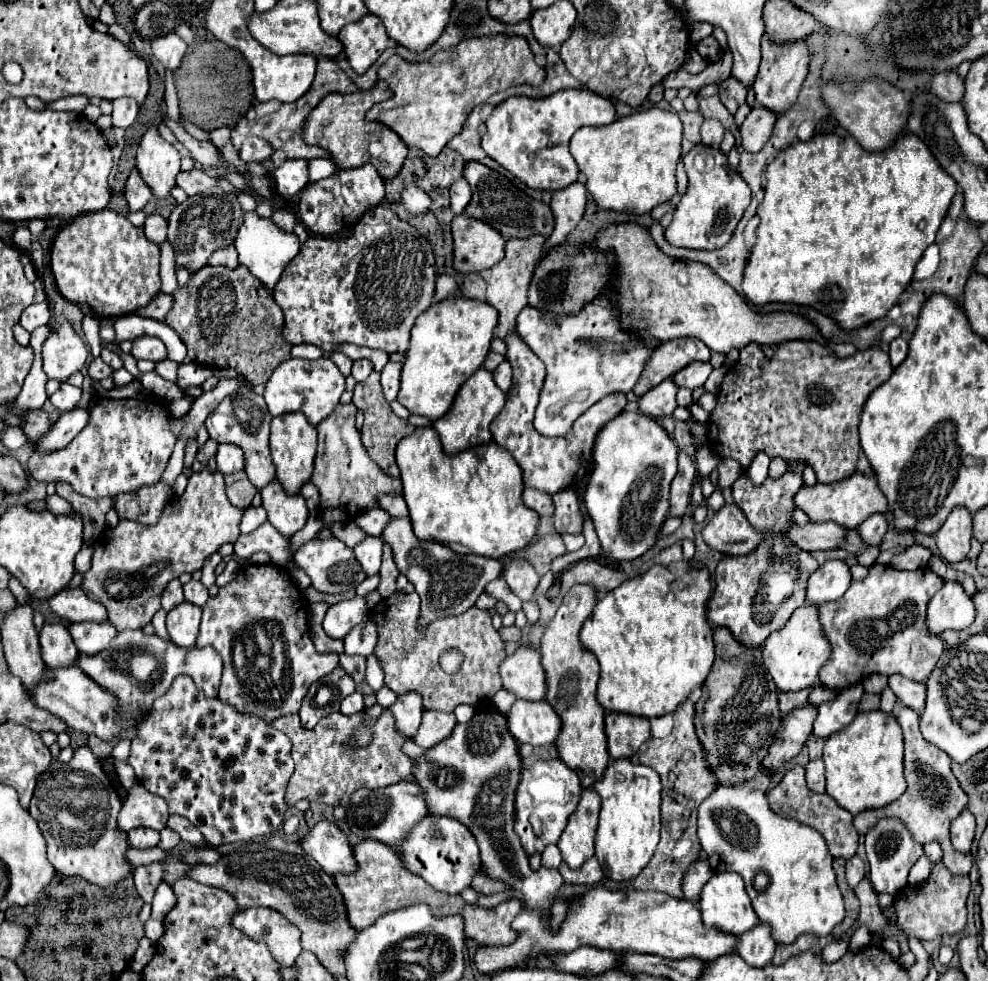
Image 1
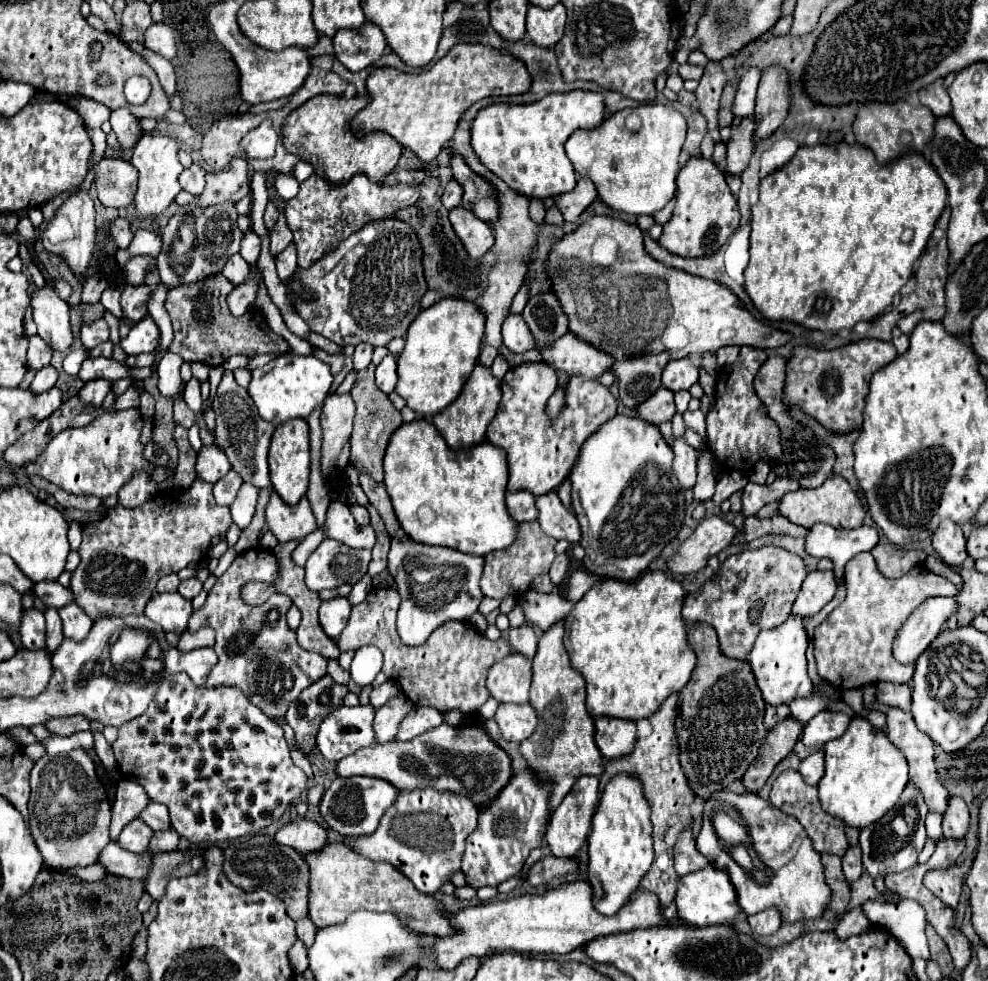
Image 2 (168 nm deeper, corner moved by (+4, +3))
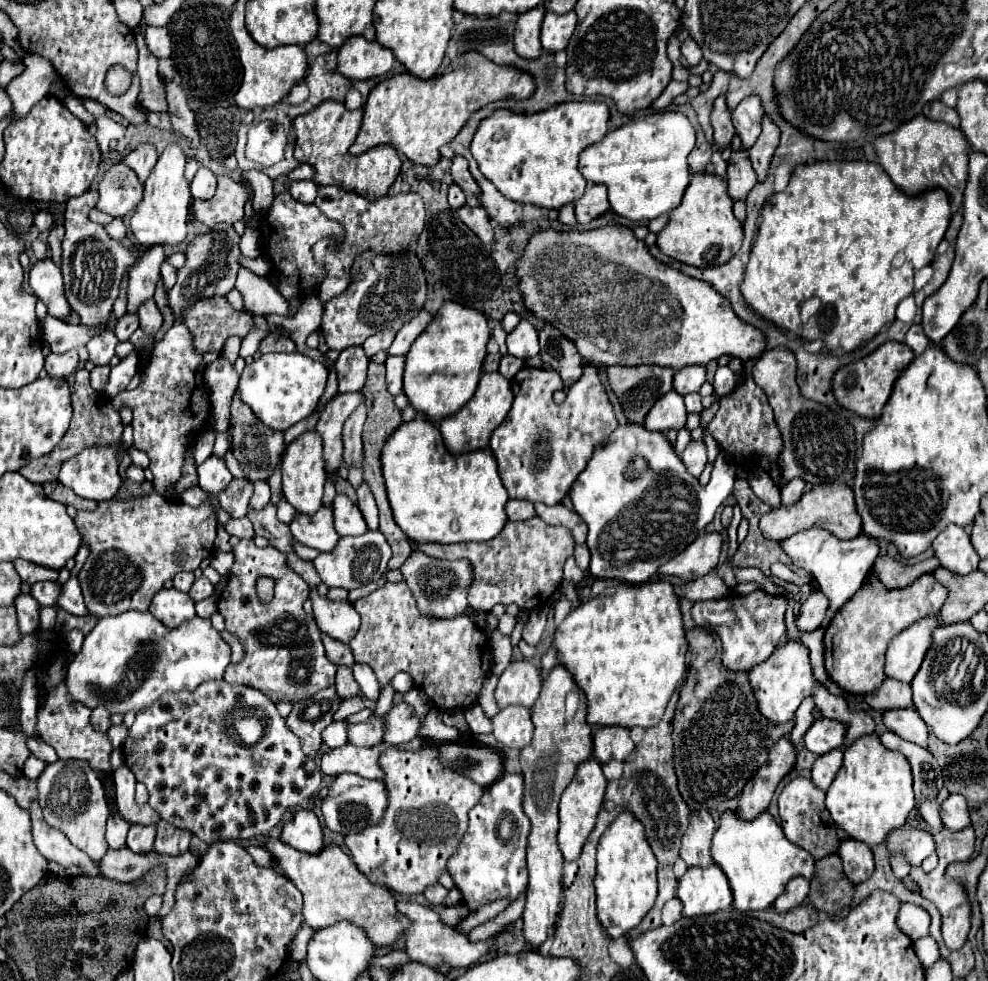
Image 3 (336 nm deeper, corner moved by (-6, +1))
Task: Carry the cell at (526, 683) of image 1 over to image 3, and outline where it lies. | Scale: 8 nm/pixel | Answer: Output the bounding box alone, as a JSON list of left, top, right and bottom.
[495,662,541,708]

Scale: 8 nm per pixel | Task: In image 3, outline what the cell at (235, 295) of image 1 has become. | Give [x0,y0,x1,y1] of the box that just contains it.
[183,298,253,352]

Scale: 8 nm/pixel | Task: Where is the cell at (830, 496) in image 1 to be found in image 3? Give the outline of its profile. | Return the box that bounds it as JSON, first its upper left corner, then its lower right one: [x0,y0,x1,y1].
[759,484,861,542]

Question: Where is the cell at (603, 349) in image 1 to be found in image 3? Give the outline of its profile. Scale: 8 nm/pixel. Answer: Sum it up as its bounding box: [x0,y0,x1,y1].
[507,320,539,360]

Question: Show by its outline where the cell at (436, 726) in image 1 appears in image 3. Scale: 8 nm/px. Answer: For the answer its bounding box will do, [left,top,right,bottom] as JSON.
[383,702,421,746]

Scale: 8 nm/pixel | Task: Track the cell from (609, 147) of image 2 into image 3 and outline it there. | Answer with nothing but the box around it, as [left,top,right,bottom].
[579,112,695,220]

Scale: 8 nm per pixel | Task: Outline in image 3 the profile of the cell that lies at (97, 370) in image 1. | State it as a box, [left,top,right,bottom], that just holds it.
[91,366,111,392]

